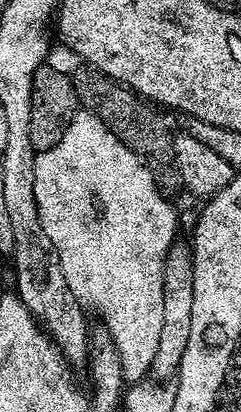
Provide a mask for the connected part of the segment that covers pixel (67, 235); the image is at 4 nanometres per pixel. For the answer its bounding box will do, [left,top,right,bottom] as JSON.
[33,111,177,383]

